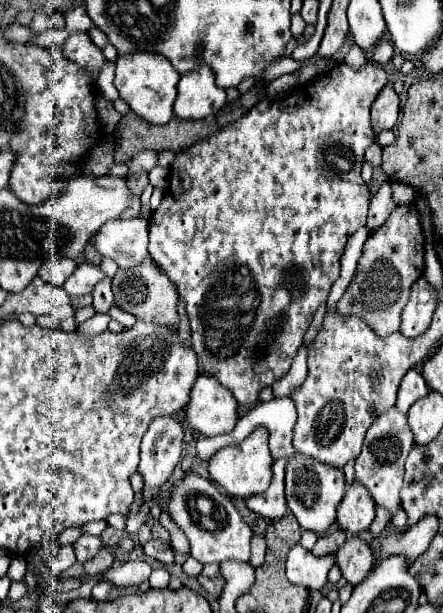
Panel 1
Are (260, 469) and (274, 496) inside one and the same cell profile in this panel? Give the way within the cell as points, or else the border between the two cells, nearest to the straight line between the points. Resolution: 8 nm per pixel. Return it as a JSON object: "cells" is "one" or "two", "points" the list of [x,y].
{"cells":"two","points":[[245,499],[249,495],[261,494],[262,492],[265,492],[268,489],[268,486],[270,486],[271,479],[273,476],[273,460]]}

